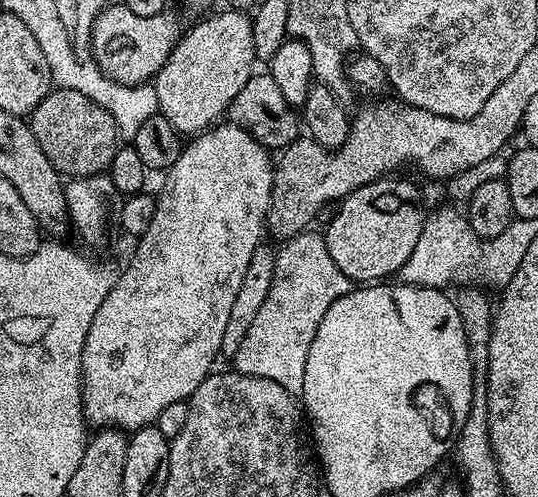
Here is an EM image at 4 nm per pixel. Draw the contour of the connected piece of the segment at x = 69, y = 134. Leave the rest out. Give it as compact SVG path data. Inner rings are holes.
M52 88L29 114L29 124L33 135L37 135L37 143L41 143L41 151L45 151L45 159L67 179L95 179L98 173L106 174L113 163L113 155L121 147L113 115L93 103L89 95L81 95L81 91Z

